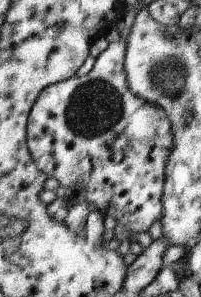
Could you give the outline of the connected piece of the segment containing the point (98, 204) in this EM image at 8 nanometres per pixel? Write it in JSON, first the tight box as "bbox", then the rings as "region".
{"bbox":[26,39,172,233],"region":[[[117,39],[97,55],[86,75],[71,76],[40,90],[27,116],[26,143],[39,171],[47,178],[53,177],[61,187],[71,189],[71,197],[85,202],[104,217],[113,217],[117,225],[130,233],[141,233],[161,219],[165,165],[172,146],[171,125],[161,107],[131,93],[123,63],[124,43]]]}

